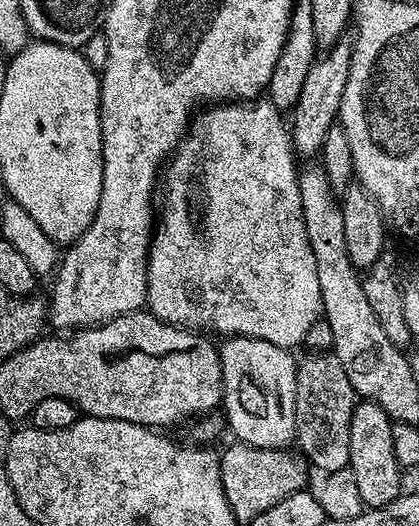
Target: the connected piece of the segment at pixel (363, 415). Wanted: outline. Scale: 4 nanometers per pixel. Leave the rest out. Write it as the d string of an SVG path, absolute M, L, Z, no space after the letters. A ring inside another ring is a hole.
M359 401L352 412L350 431L348 432L348 469L356 476L363 507L383 506L396 500L403 493L403 467L398 465L396 452L392 452L392 428L394 423L375 402Z

